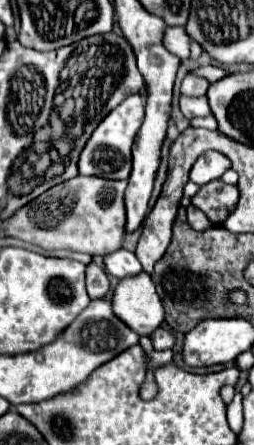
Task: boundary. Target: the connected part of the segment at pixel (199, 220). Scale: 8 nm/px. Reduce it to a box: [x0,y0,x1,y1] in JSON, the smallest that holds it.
[186,205,212,231]

